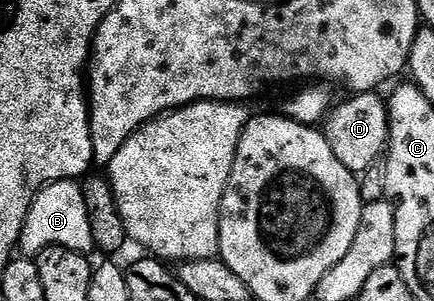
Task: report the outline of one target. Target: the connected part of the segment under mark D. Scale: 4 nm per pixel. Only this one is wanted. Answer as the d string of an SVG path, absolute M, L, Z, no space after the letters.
M377 91L347 95L343 104L335 103L331 107L320 128L328 146L332 146L332 154L355 174L375 167L383 159L390 142L390 110L387 101L378 95Z

